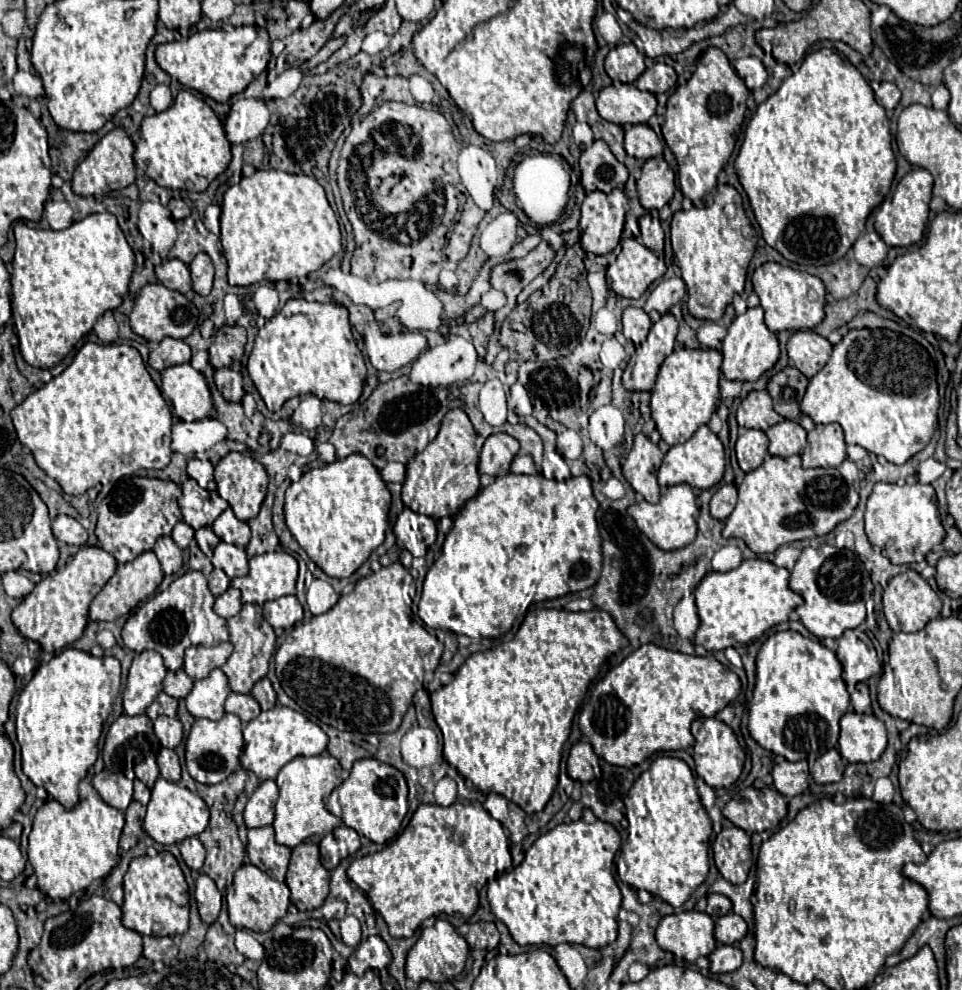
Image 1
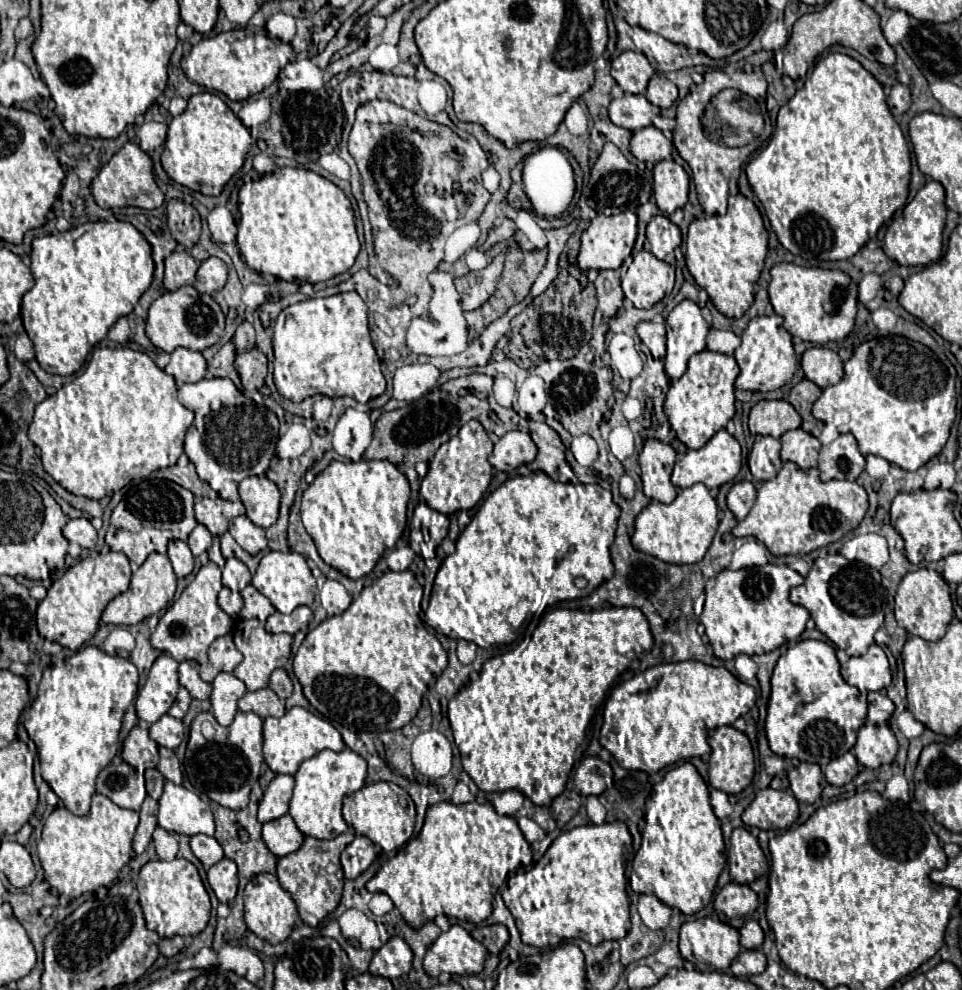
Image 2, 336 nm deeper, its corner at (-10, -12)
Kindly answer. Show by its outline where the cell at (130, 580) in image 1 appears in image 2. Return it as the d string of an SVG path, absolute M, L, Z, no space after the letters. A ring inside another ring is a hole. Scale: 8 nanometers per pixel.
M153 552L141 566L139 570L133 574L131 578L131 586L129 590L125 590L123 594L119 594L117 598L113 598L107 608L103 610L103 622L105 624L115 624L115 626L131 626L131 624L139 624L143 618L153 616L161 610L165 610L175 594L175 586L177 586L177 578L175 572L171 568L171 562L167 556Z

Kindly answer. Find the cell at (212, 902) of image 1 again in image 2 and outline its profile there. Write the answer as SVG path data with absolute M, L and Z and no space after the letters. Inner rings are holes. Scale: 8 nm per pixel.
M223 858L207 870L207 882L219 902L231 904L237 894L237 866Z

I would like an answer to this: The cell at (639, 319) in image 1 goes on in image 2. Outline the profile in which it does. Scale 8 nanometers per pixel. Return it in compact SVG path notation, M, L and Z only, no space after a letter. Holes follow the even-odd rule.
M641 322L641 324L637 324L637 336L651 350L653 358L657 360L664 358L666 354L665 324Z

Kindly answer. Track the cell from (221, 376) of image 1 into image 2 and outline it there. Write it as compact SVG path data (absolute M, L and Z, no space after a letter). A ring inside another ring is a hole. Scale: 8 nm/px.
M257 348L245 354L237 354L237 372L243 388L249 392L257 392L263 386L267 374L267 358Z

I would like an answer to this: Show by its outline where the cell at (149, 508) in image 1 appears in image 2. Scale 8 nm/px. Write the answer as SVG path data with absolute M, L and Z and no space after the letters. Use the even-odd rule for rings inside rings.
M145 478L129 484L129 492L121 498L111 514L111 524L105 542L111 550L123 552L131 562L141 566L151 552L167 554L171 540L187 542L187 536L197 526L193 514L193 494L171 480Z

